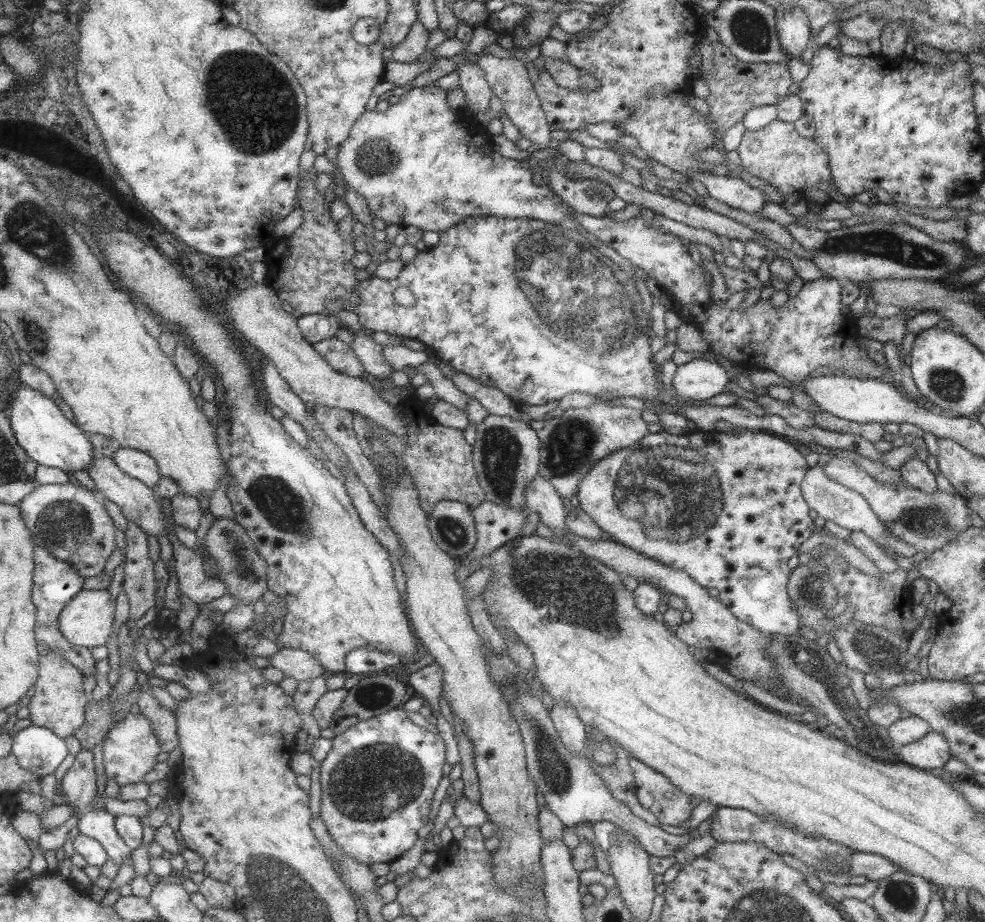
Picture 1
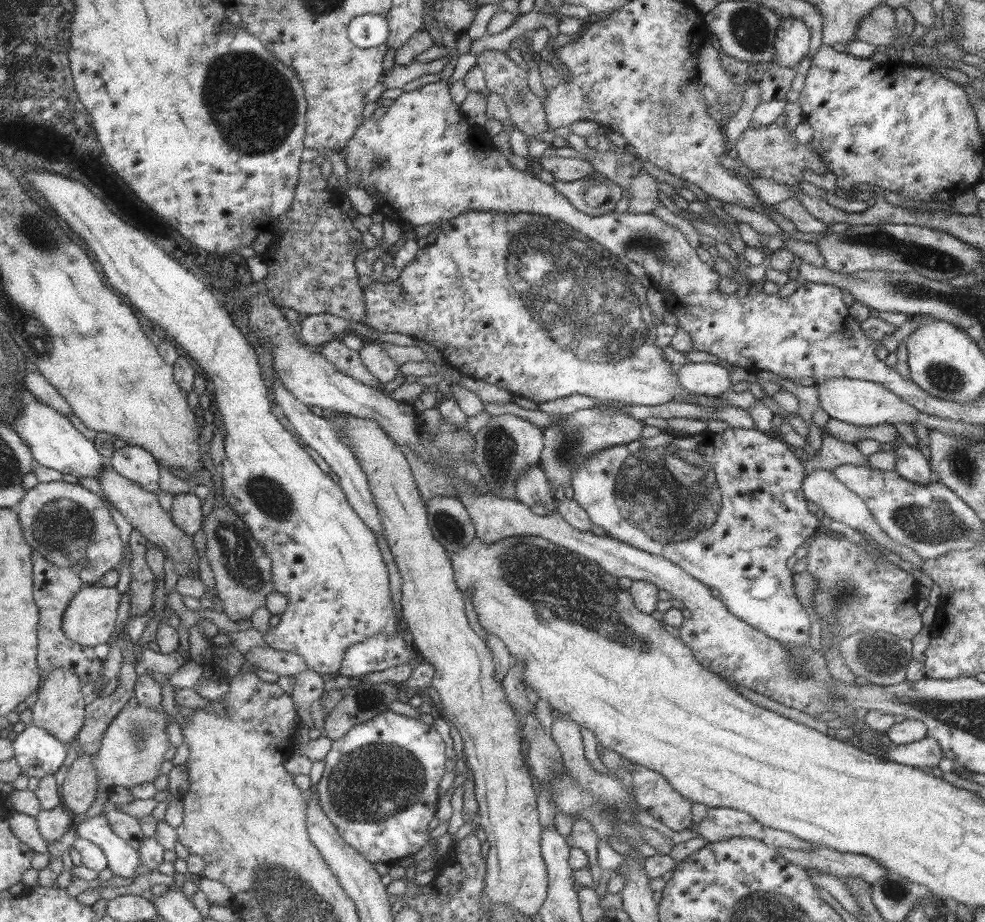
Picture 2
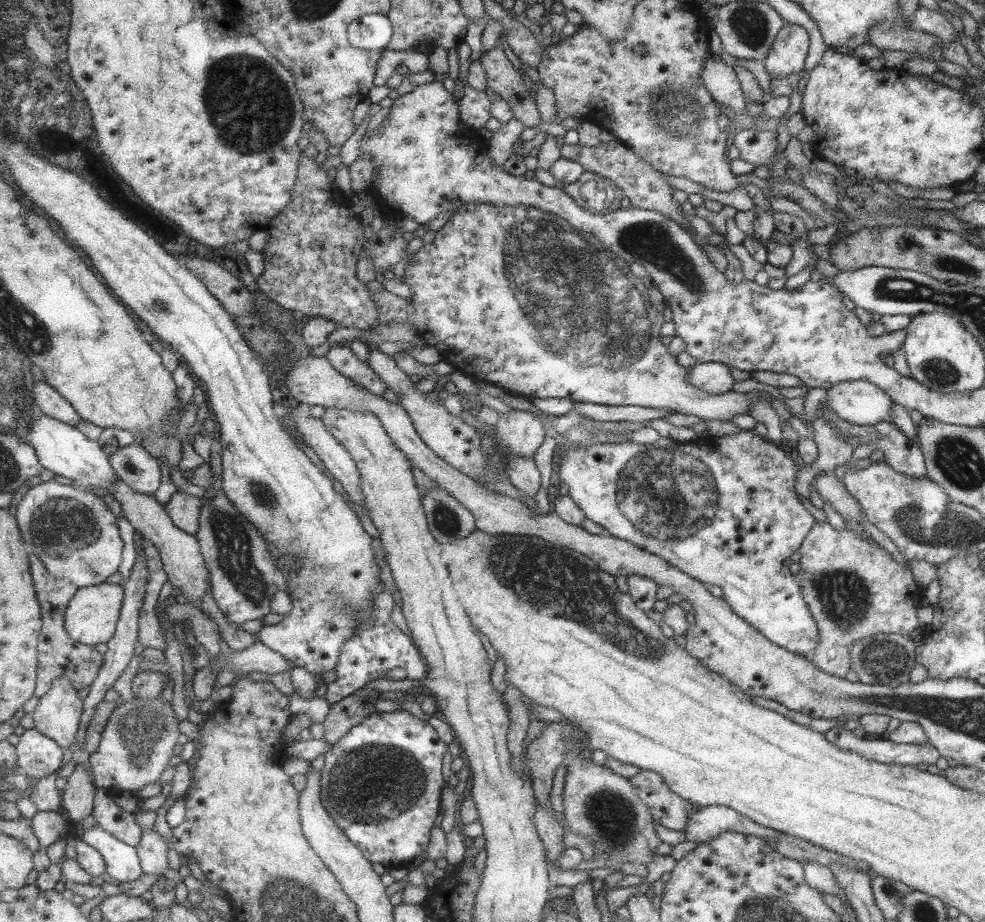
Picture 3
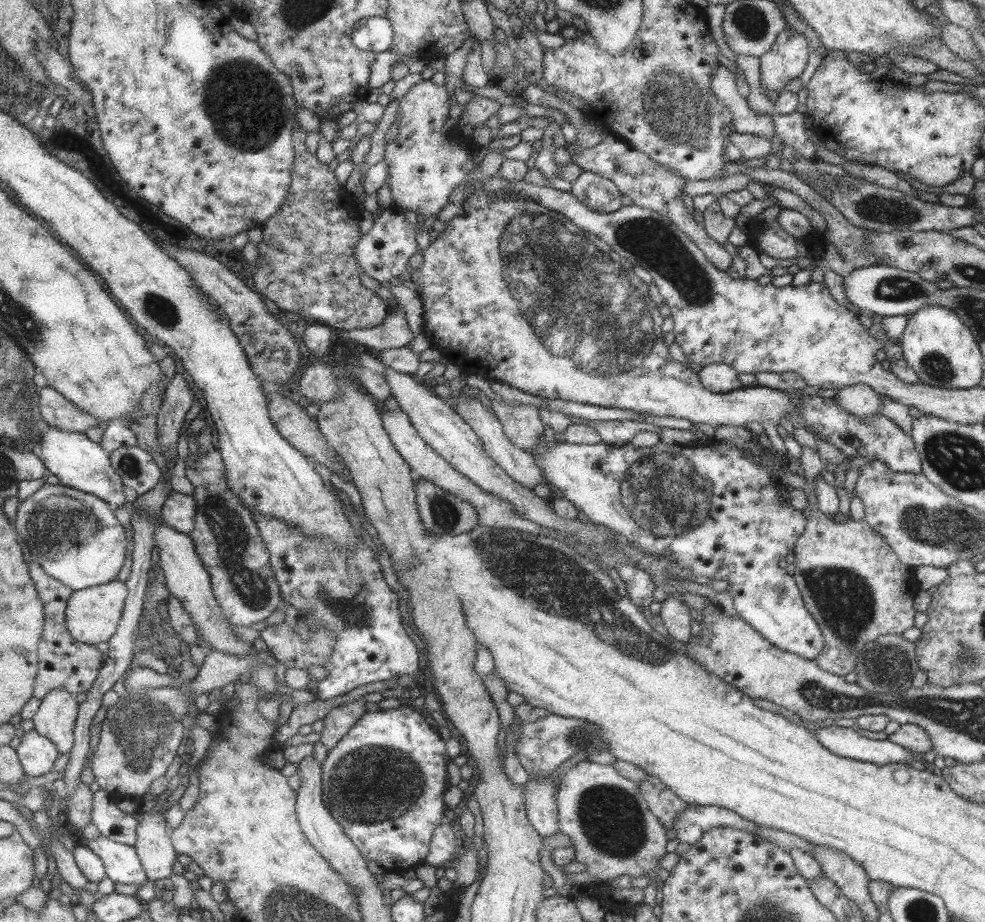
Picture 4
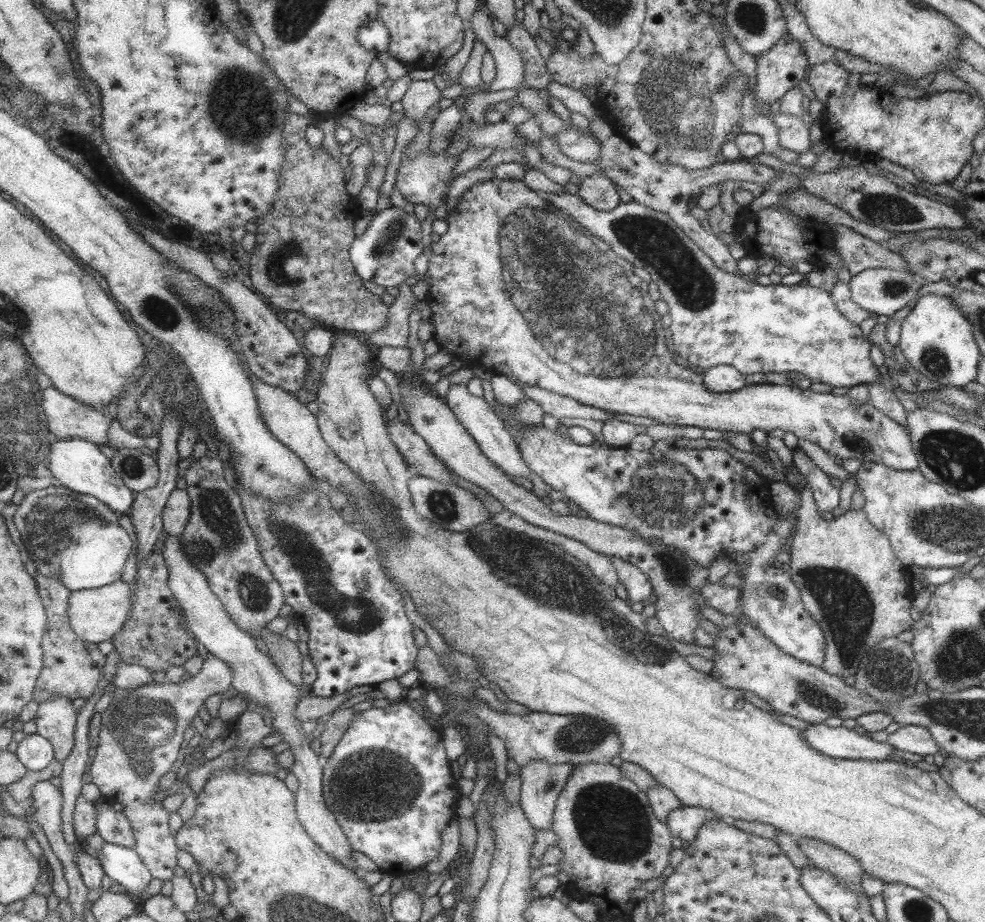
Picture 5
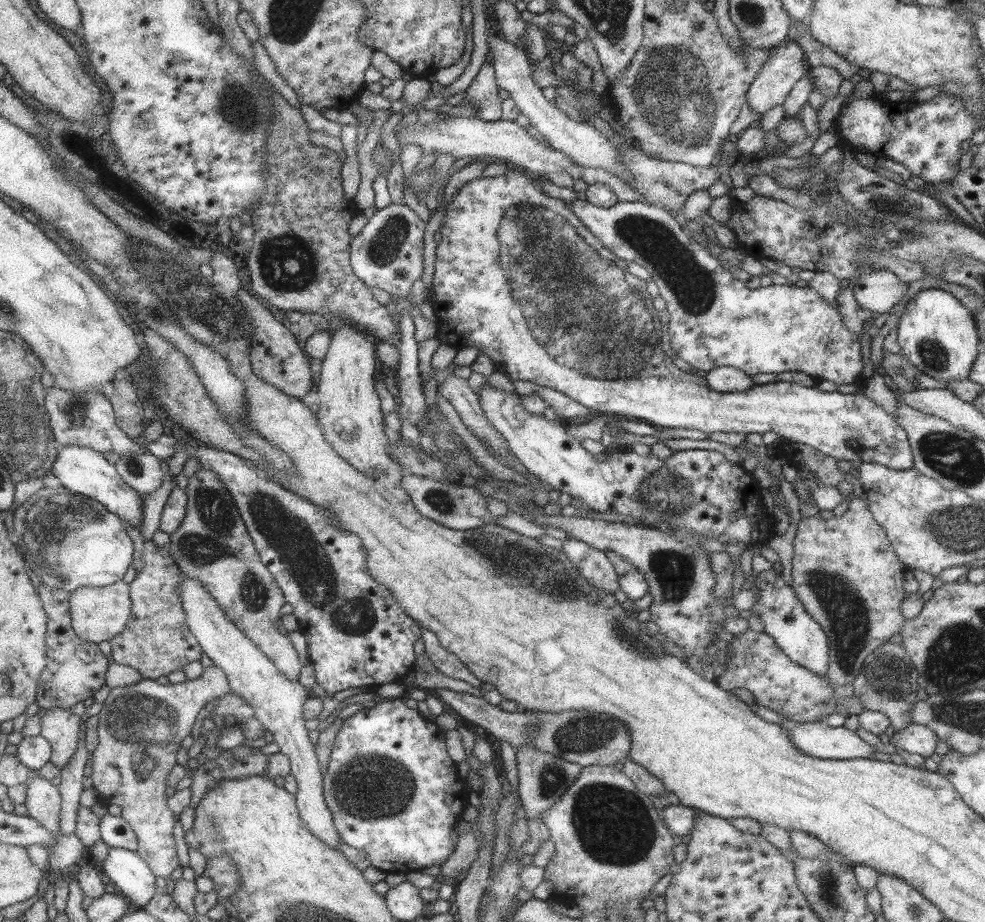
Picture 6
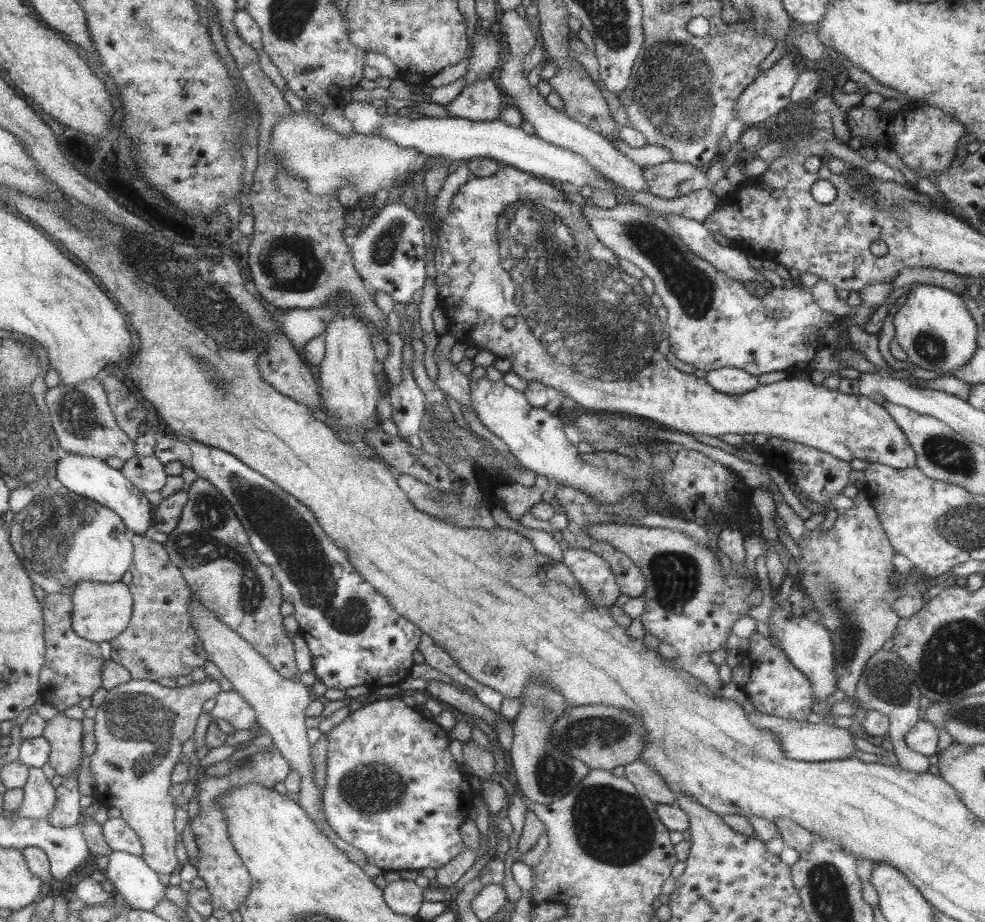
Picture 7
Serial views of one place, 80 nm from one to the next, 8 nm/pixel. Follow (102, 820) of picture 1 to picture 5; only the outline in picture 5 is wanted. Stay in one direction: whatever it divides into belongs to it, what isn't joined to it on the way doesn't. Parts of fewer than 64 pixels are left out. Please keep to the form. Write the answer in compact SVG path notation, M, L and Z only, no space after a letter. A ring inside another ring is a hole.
M104 841L96 855L106 874L120 890L141 904L145 902L141 899L141 895L149 888L154 876L150 868L141 860L136 849Z

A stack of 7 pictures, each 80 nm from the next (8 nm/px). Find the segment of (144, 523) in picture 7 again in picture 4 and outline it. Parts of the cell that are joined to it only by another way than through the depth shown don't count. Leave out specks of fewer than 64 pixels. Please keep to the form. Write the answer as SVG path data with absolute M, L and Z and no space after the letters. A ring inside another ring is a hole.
M48 425L42 438L41 452L48 473L56 475L61 484L101 497L114 508L128 506L124 481L117 469L113 468L112 456L103 445L89 440L85 433L63 432L56 426Z

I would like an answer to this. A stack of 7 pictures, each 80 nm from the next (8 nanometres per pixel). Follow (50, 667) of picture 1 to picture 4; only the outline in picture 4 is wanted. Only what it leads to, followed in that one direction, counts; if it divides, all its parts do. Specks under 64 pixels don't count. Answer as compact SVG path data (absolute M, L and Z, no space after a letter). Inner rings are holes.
M57 689L41 701L33 716L34 728L49 737L61 755L70 755L75 746L74 730L79 711L77 698L65 689Z

